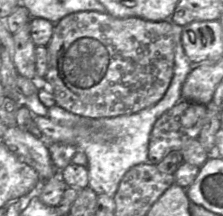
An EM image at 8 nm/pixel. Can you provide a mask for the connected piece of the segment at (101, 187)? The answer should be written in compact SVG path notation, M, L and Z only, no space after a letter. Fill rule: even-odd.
M173 22L171 25L174 40L174 74L165 95L155 105L132 114L103 117L95 120L71 113L57 104L48 108L48 117L56 123L72 127L77 124L87 124L90 122L93 127L104 132L104 135L97 137L98 140L80 140L79 143L75 145L78 150L82 150L87 156L87 169L89 174L88 187L94 190L97 195L106 194L114 197L119 183L126 172L135 165L148 162L150 134L156 120L182 99L182 85L189 72L192 70L193 64L185 54L182 45L183 27Z

